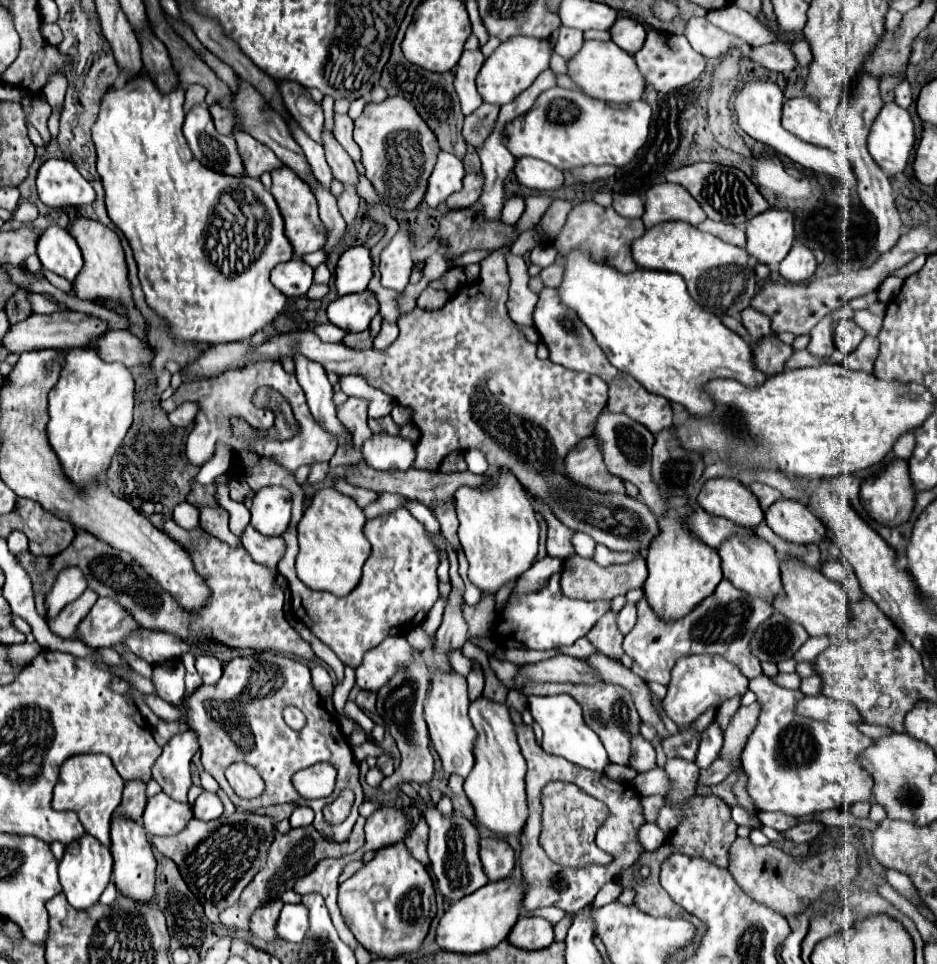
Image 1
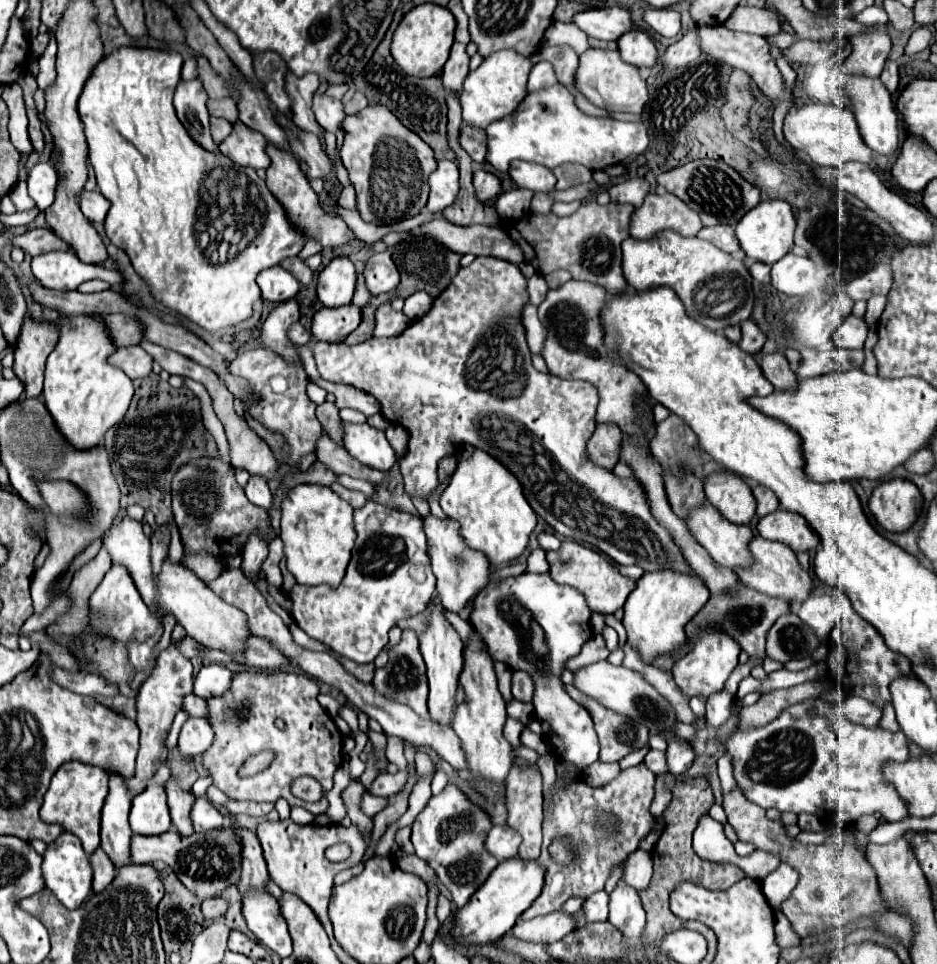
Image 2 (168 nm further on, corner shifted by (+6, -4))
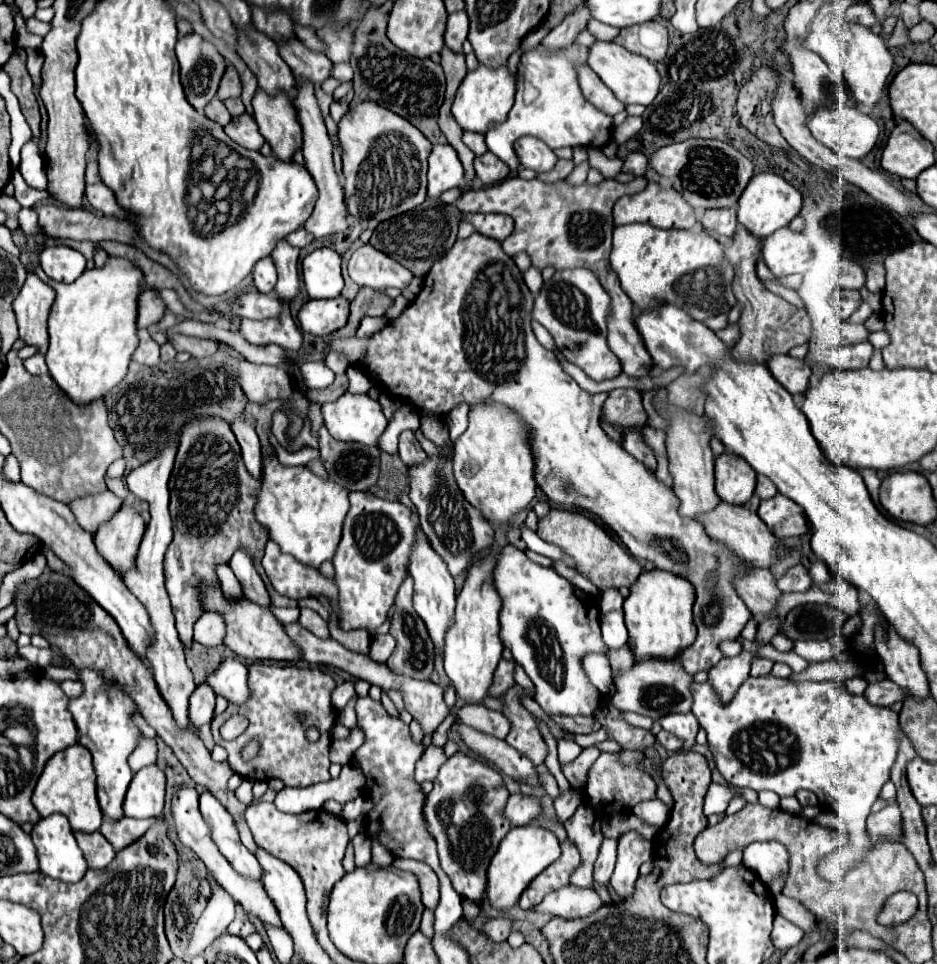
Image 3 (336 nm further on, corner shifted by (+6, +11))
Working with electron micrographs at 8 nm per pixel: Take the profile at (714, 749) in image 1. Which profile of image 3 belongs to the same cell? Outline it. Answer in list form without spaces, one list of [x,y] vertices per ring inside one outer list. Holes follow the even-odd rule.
[[[742,650],[742,654],[736,658],[722,658],[718,666],[708,672],[708,684],[716,690],[724,704],[734,698],[740,684],[750,676],[752,658],[756,658],[756,654]]]

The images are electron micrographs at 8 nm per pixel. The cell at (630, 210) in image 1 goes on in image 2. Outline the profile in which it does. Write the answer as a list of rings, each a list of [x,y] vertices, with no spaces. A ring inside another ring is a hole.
[[[634,177],[634,179],[628,179],[628,181],[622,181],[618,185],[612,185],[608,189],[612,201],[618,201],[618,203],[630,203],[634,207],[640,207],[644,197],[648,195],[650,191],[650,185],[646,179],[640,179],[640,177]]]

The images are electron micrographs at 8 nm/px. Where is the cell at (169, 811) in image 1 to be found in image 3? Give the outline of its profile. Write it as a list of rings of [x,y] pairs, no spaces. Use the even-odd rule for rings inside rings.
[[[150,764],[134,774],[126,792],[124,814],[130,818],[158,818],[164,812],[164,794],[166,776],[156,764]]]

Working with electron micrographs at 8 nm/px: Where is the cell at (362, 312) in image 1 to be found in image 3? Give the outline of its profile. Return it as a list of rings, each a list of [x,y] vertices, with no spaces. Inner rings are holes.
[[[338,296],[332,300],[310,300],[302,306],[298,320],[302,330],[314,336],[328,336],[342,328],[350,316],[350,300]]]

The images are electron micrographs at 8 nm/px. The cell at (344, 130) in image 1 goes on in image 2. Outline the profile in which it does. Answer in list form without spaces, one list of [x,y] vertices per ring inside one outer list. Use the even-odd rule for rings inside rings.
[[[326,93],[314,95],[314,99],[312,99],[312,111],[314,111],[314,115],[316,115],[316,121],[318,121],[324,129],[328,129],[328,131],[332,131],[332,133],[338,131],[338,125],[340,125],[342,119],[344,119],[342,101],[332,99],[332,97],[328,97]]]

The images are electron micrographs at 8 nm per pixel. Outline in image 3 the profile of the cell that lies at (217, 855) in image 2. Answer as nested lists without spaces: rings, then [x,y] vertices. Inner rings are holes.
[[[122,818],[118,820],[118,824],[110,824],[108,820],[102,824],[100,832],[110,840],[110,844],[114,844],[116,850],[122,850],[126,846],[130,846],[132,842],[136,842],[138,838],[142,838],[148,828],[152,824],[156,824],[158,820],[136,820],[136,818]]]

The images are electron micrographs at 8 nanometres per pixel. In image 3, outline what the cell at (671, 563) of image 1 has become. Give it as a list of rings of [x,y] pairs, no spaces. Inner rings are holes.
[[[654,568],[642,572],[638,580],[630,586],[630,596],[624,600],[624,618],[628,628],[628,646],[636,660],[644,658],[664,658],[672,660],[680,650],[688,648],[696,638],[696,628],[692,622],[694,606],[694,586],[666,570]]]

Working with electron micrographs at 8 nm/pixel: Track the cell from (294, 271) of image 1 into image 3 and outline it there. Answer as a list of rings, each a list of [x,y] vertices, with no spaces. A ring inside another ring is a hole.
[[[268,256],[268,258],[262,258],[256,266],[254,266],[254,284],[256,288],[262,292],[262,294],[268,294],[274,290],[276,286],[276,280],[278,280],[278,272],[276,272],[276,264],[274,260]]]

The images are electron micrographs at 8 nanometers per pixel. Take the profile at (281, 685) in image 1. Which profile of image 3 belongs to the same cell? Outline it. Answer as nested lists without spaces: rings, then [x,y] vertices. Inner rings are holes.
[[[250,664],[248,666],[248,688],[250,698],[246,704],[234,704],[230,702],[226,712],[212,720],[212,734],[214,742],[218,746],[224,746],[228,750],[228,762],[234,774],[250,780],[272,780],[278,778],[284,782],[284,786],[312,786],[318,782],[328,782],[330,774],[330,730],[336,722],[336,708],[330,702],[330,692],[336,686],[332,676],[318,668],[298,668],[298,666],[272,666],[272,664]],[[232,714],[244,714],[250,720],[250,726],[242,736],[238,736],[232,742],[222,740],[220,726],[224,720]],[[306,726],[316,726],[320,730],[320,740],[316,744],[310,744],[304,736]],[[258,738],[262,748],[258,756],[242,764],[240,748],[252,740]]]

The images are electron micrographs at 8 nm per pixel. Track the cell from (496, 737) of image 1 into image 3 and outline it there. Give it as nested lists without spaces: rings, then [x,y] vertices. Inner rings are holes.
[[[488,556],[470,566],[462,592],[456,598],[454,628],[446,634],[446,652],[444,652],[444,670],[452,684],[456,686],[458,698],[466,704],[482,704],[490,692],[494,670],[502,660],[502,642],[498,638],[498,612],[500,598],[492,584],[492,568],[496,564],[494,556]]]

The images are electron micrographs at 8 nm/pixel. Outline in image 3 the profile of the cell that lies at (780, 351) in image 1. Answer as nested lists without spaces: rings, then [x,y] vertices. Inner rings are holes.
[[[776,354],[768,360],[768,368],[774,378],[794,396],[800,398],[810,386],[810,366],[802,358],[792,358],[790,354]]]

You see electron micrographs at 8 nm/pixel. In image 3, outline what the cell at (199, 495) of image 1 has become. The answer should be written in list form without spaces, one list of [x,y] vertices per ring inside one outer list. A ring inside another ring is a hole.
[[[198,420],[198,424],[184,428],[170,476],[170,516],[174,524],[174,540],[164,560],[166,590],[184,650],[192,644],[192,626],[202,616],[202,608],[198,608],[198,592],[194,592],[194,588],[198,588],[198,580],[218,582],[214,566],[230,562],[230,556],[238,548],[250,548],[250,552],[254,552],[254,566],[266,582],[272,606],[298,606],[298,600],[280,596],[272,588],[260,564],[264,544],[268,540],[266,528],[254,516],[260,488],[262,482],[254,480],[242,464],[240,448],[228,422]]]

